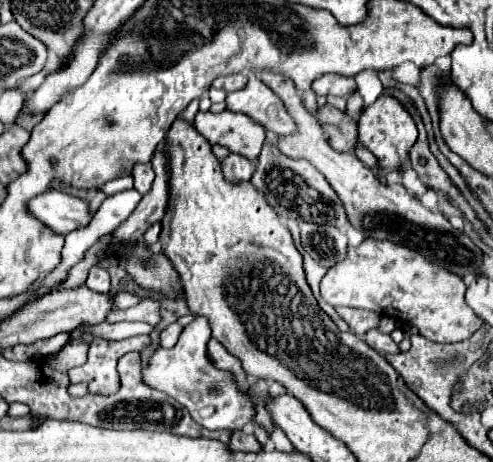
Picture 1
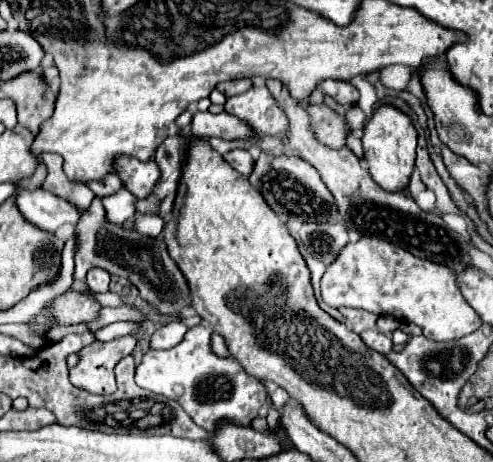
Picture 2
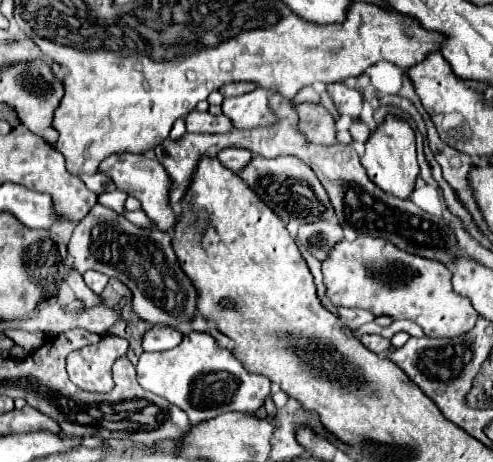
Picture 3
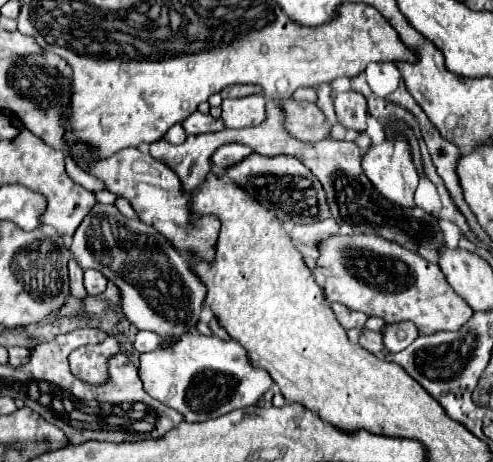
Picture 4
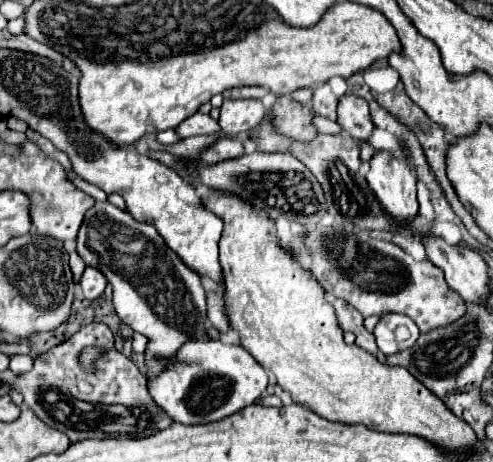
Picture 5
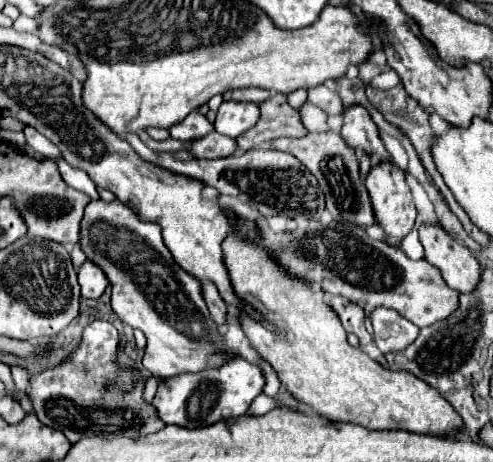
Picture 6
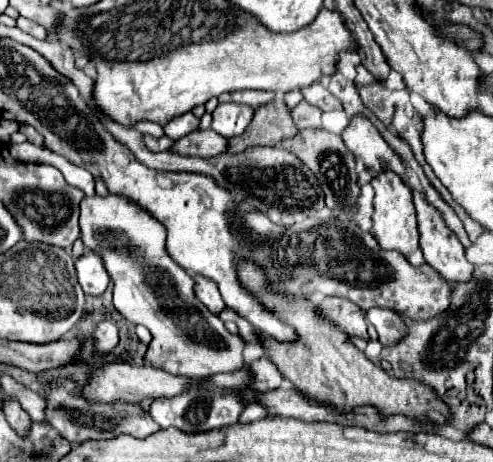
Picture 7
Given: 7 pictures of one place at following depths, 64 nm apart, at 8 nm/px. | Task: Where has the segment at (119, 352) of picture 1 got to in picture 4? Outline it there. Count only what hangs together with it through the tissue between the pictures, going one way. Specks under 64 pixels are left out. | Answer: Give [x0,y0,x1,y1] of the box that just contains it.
[68,336,120,386]

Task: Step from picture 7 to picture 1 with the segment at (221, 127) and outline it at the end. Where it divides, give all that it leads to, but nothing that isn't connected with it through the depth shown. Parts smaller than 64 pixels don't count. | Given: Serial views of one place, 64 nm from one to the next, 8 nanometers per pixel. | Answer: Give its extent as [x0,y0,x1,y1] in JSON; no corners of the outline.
[226,74,296,136]

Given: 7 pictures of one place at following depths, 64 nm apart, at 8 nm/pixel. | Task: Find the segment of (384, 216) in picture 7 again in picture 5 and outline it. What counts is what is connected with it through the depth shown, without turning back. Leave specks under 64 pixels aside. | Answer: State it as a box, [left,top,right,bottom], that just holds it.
[366,150,418,220]

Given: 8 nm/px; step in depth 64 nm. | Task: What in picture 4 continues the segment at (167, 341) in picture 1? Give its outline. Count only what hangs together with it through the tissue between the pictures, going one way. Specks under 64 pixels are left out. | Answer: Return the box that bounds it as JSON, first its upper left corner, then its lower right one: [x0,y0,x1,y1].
[134,330,162,352]

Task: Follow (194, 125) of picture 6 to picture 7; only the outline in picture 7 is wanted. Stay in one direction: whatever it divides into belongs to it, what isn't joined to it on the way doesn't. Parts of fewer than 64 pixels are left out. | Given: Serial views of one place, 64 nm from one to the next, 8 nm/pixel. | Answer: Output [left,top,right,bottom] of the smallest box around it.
[164,112,200,140]

